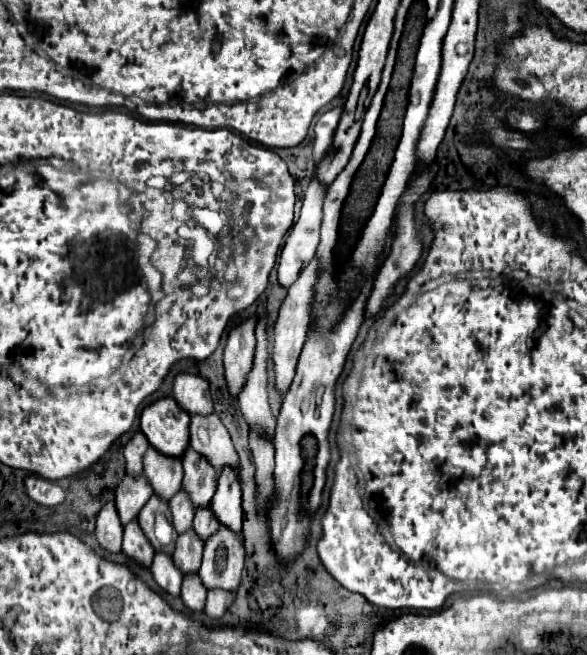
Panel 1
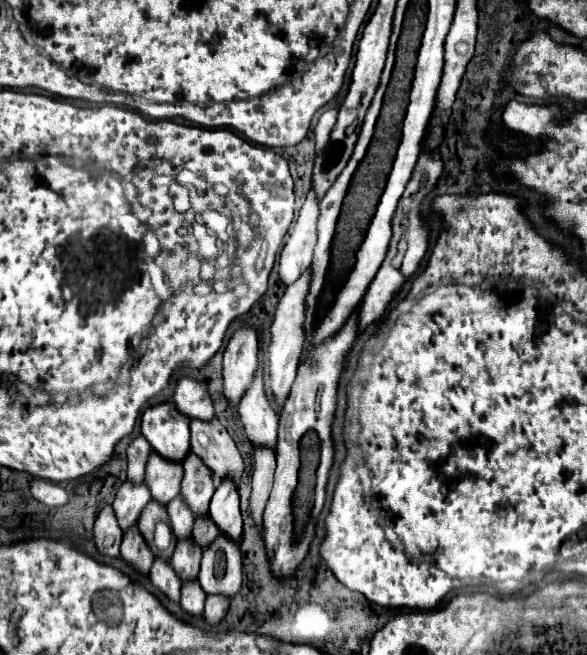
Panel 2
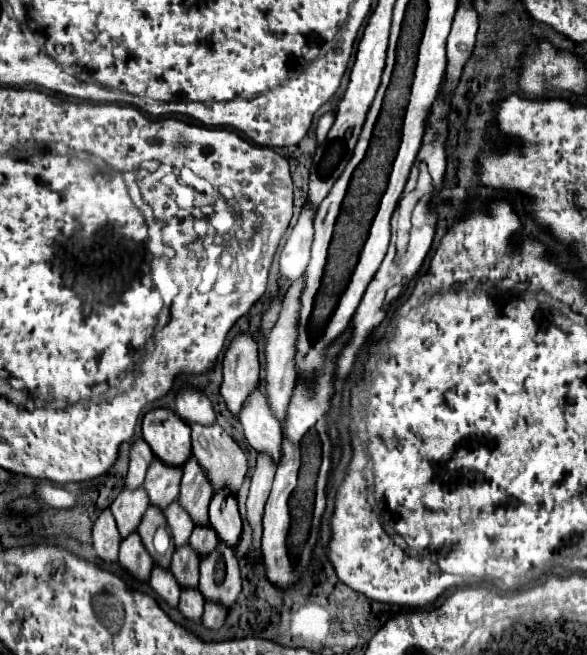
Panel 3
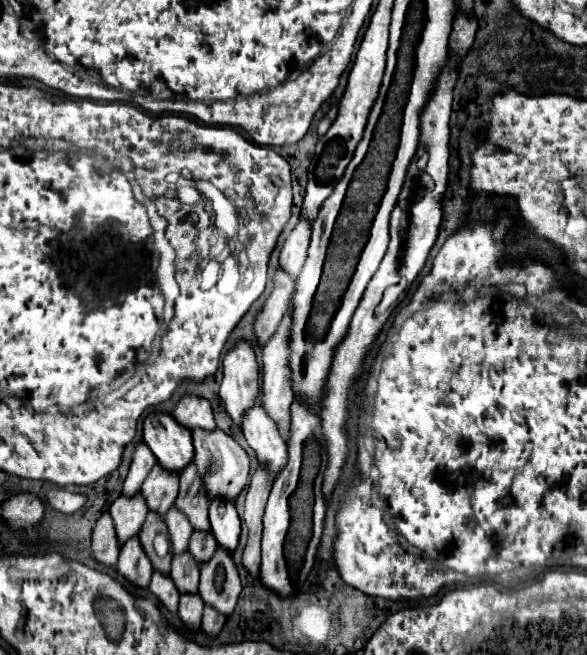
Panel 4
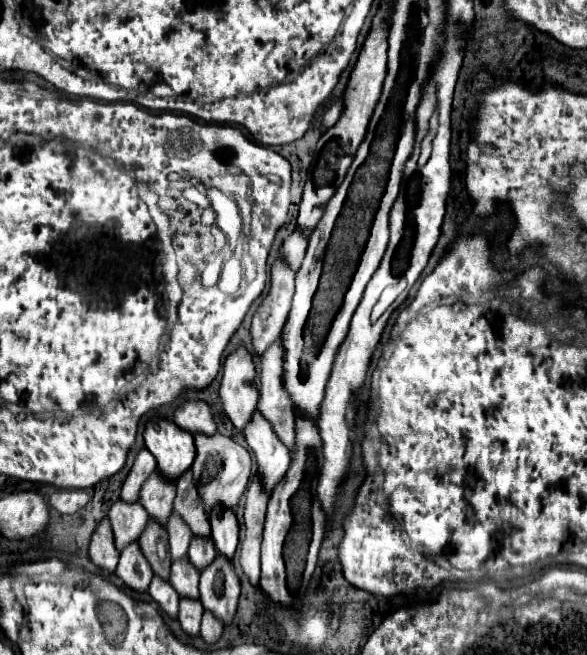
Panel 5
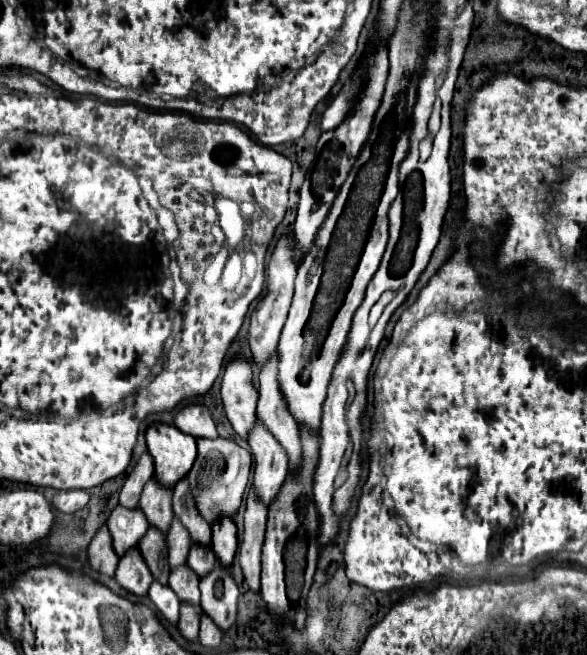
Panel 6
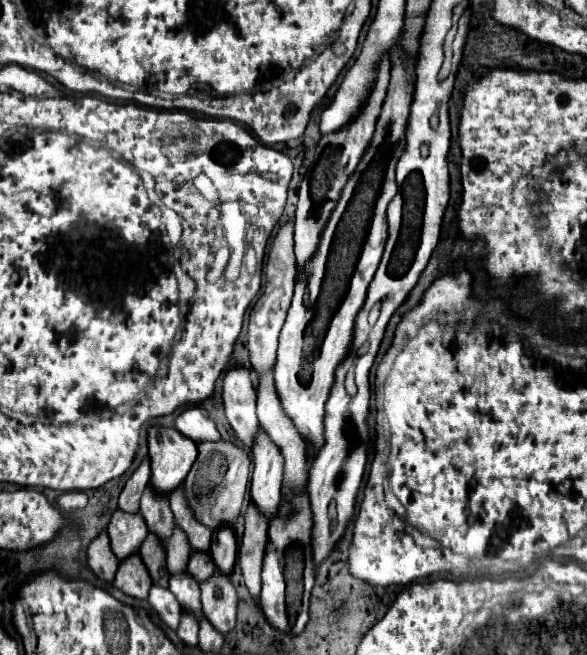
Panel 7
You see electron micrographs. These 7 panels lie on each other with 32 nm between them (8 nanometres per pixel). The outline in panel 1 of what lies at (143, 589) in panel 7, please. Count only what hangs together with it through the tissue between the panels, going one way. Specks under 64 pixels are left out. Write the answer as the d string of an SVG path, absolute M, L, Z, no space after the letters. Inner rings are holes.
M132 520L132 524L128 524L128 528L124 528L122 552L126 554L126 558L130 558L130 560L134 560L146 568L150 568L150 564L152 564L154 548L146 540L144 532L140 532L140 526L136 520Z

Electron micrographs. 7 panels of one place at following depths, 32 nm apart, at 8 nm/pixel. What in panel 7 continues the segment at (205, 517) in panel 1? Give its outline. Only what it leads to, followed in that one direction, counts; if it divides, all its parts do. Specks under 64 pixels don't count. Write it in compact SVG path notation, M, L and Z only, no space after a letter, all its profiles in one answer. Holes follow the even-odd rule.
M192 552L190 556L190 564L188 564L188 572L192 576L196 576L196 582L202 584L206 582L212 574L214 574L216 566L212 564L212 556L206 552Z

